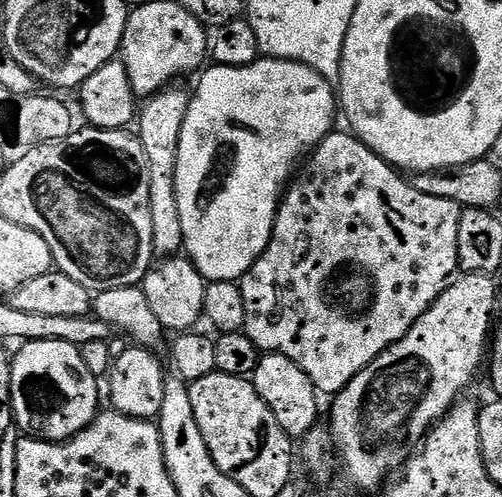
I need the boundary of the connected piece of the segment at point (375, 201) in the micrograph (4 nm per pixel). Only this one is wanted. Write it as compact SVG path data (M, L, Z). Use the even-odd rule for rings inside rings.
M333 130L311 152L310 158L303 164L304 172L303 167L299 172L300 180L298 175L280 200L280 209L276 212L276 223L272 226L268 248L238 281L242 305L246 305L244 334L250 337L250 341L254 341L254 345L259 347L261 352L281 355L294 361L294 365L298 365L298 369L302 369L302 373L310 377L317 392L321 396L328 395L327 397L334 397L354 376L362 373L362 369L366 369L370 361L374 361L390 345L402 341L402 337L406 337L406 333L416 324L418 317L422 317L422 313L431 309L434 301L438 301L438 297L442 297L442 293L446 293L446 289L450 289L450 285L455 283L461 274L458 261L458 225L462 209L454 201L422 193L413 187L397 168L375 155L361 139L357 139L347 130L344 131Z

